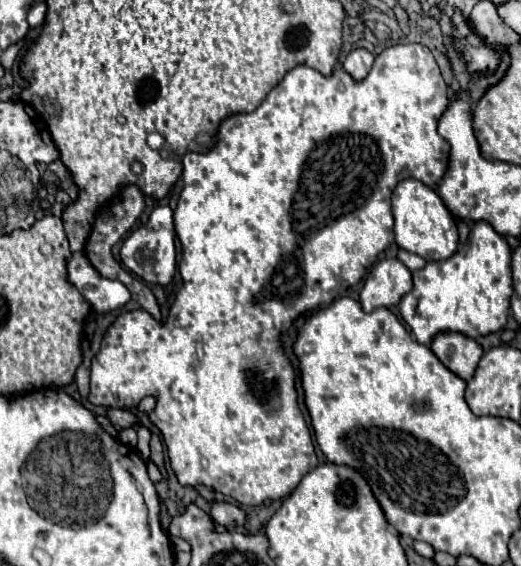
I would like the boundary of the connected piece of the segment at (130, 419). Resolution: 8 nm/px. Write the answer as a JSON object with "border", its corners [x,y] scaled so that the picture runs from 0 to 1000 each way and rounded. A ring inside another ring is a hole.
{"border":[[[205,721],[205,739],[213,749],[228,756],[255,756],[263,753],[263,735],[251,724],[228,724],[228,721]]]}

